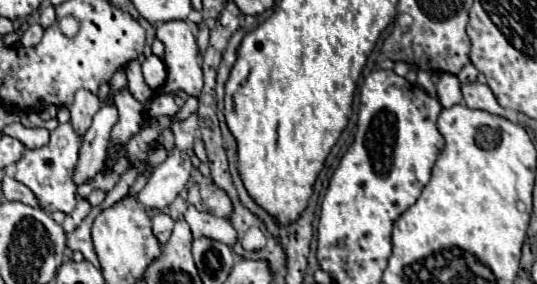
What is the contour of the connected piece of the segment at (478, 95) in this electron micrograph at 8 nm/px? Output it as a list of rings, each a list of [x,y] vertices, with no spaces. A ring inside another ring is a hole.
[[[473,82],[473,84],[463,86],[463,102],[473,110],[485,110],[489,114],[497,114],[501,118],[507,118],[505,108],[501,108],[497,104],[497,100],[495,100],[495,96],[487,84]]]

